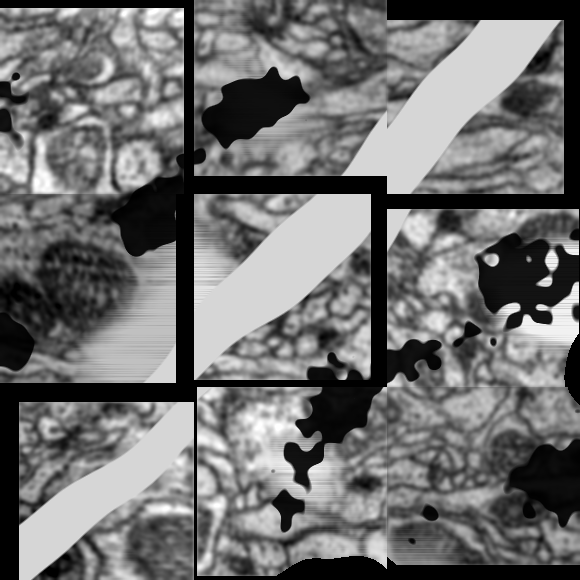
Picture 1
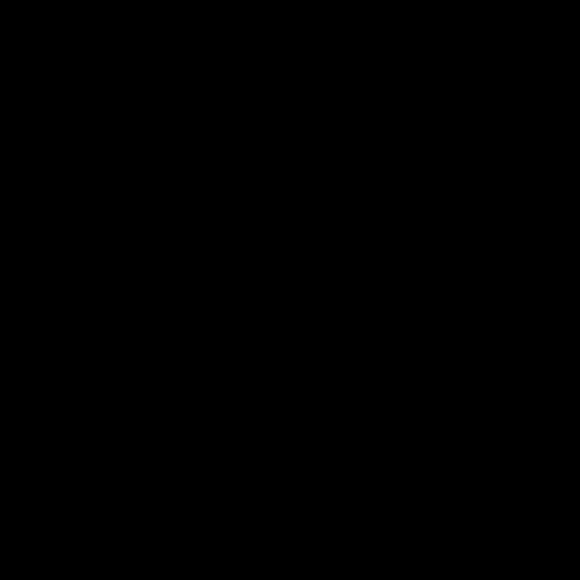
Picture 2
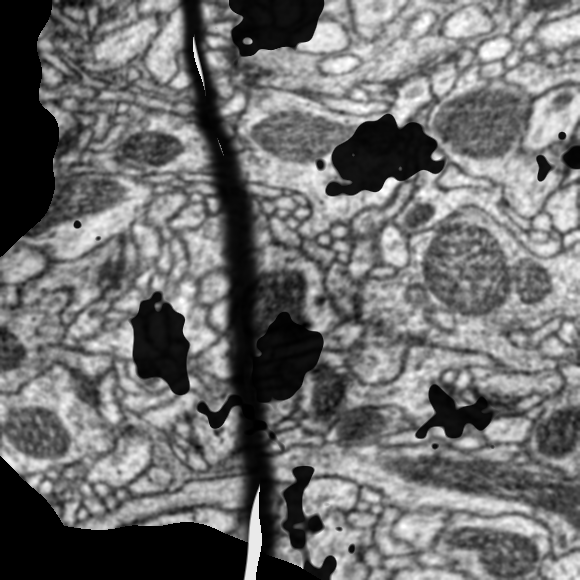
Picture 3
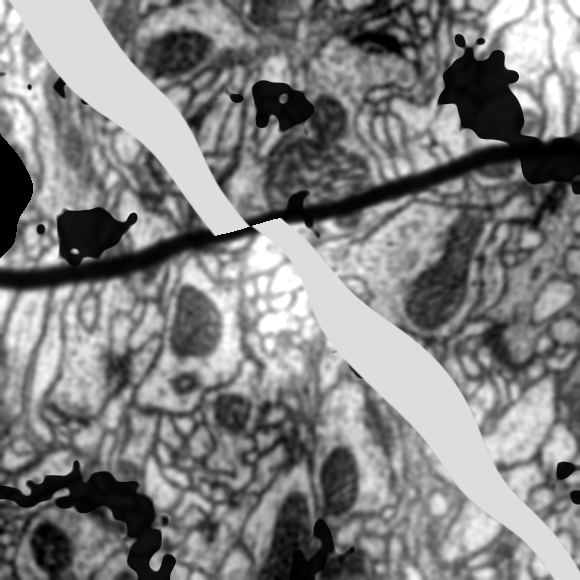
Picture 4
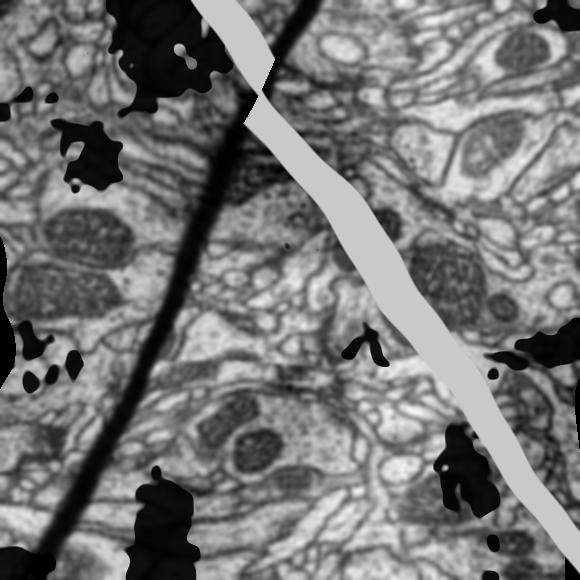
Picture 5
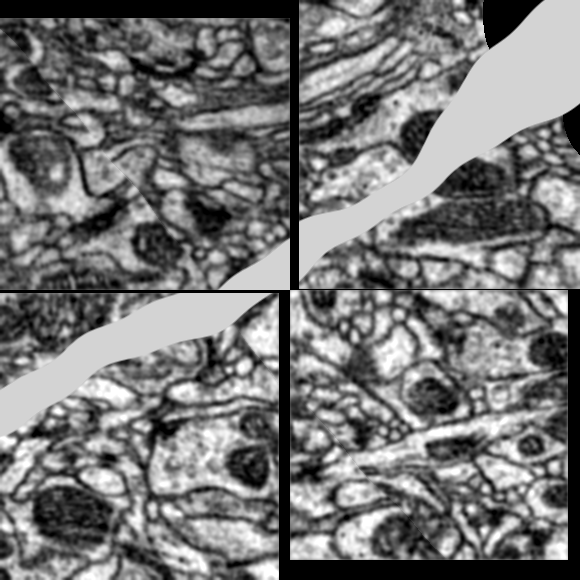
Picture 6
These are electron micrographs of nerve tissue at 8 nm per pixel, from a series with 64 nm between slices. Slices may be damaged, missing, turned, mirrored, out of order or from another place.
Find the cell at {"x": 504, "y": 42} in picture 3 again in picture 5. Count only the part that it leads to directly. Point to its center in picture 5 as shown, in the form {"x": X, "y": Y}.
{"x": 531, "y": 47}

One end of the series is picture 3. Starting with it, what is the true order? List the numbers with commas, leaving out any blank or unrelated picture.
3, 4, 5, 6, 1

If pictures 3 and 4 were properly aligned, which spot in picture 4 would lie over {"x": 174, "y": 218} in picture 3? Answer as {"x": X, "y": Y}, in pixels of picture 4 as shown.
{"x": 269, "y": 452}

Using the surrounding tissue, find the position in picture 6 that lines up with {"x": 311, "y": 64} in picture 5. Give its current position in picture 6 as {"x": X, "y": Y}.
{"x": 164, "y": 63}

